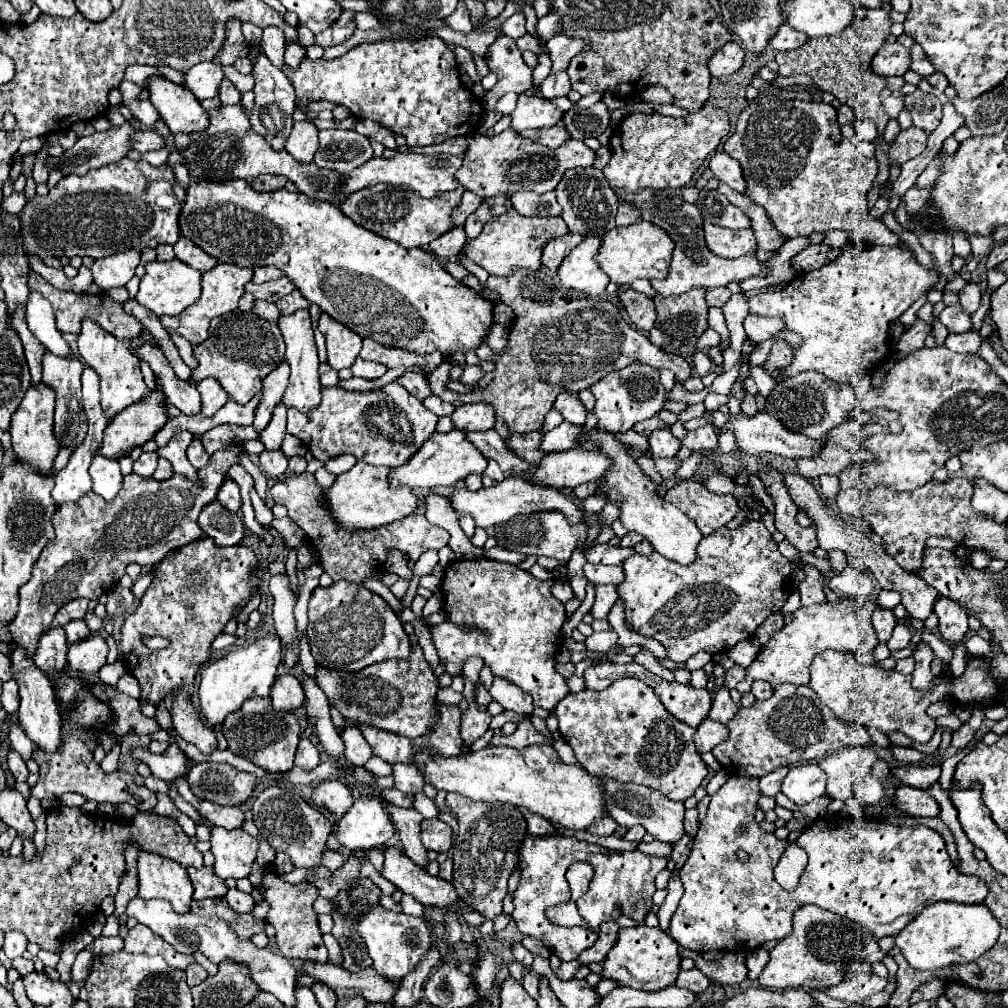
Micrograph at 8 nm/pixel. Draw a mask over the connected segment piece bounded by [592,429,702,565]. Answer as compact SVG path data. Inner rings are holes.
M592 431L592 441L596 443L596 447L608 455L614 463L608 469L608 475L604 477L604 485L600 487L602 493L608 495L608 501L612 503L620 503L620 521L624 523L624 527L628 531L640 533L644 539L648 539L654 547L656 553L660 553L662 557L676 561L680 565L690 565L696 561L696 547L702 539L700 529L696 527L696 523L684 515L680 509L672 507L670 503L664 503L664 499L660 499L660 495L656 493L656 485L638 469L636 461L628 455L628 445L622 445L612 433L608 431Z

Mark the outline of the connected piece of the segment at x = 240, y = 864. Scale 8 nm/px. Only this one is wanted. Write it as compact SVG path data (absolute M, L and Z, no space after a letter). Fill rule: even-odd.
M222 827L212 829L212 853L216 857L214 871L222 879L242 879L250 875L256 859L258 841L244 829L226 831Z

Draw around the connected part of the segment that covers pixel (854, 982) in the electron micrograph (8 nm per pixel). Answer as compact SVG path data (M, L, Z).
M850 973L848 979L844 979L840 985L826 989L826 993L834 999L858 1003L858 1001L882 991L886 983L888 983L886 979L882 979L874 973Z

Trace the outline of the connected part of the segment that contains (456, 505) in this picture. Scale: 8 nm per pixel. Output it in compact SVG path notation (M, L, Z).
M508 477L494 487L488 487L488 489L482 487L478 491L468 491L466 487L456 489L450 495L450 501L452 501L452 509L458 515L472 515L478 527L490 527L490 525L496 525L502 521L510 521L516 515L530 515L530 513L540 513L540 511L558 511L566 517L566 521L570 525L584 523L584 511L580 507L576 507L576 503L568 495L560 493L554 487L530 483L520 477Z

